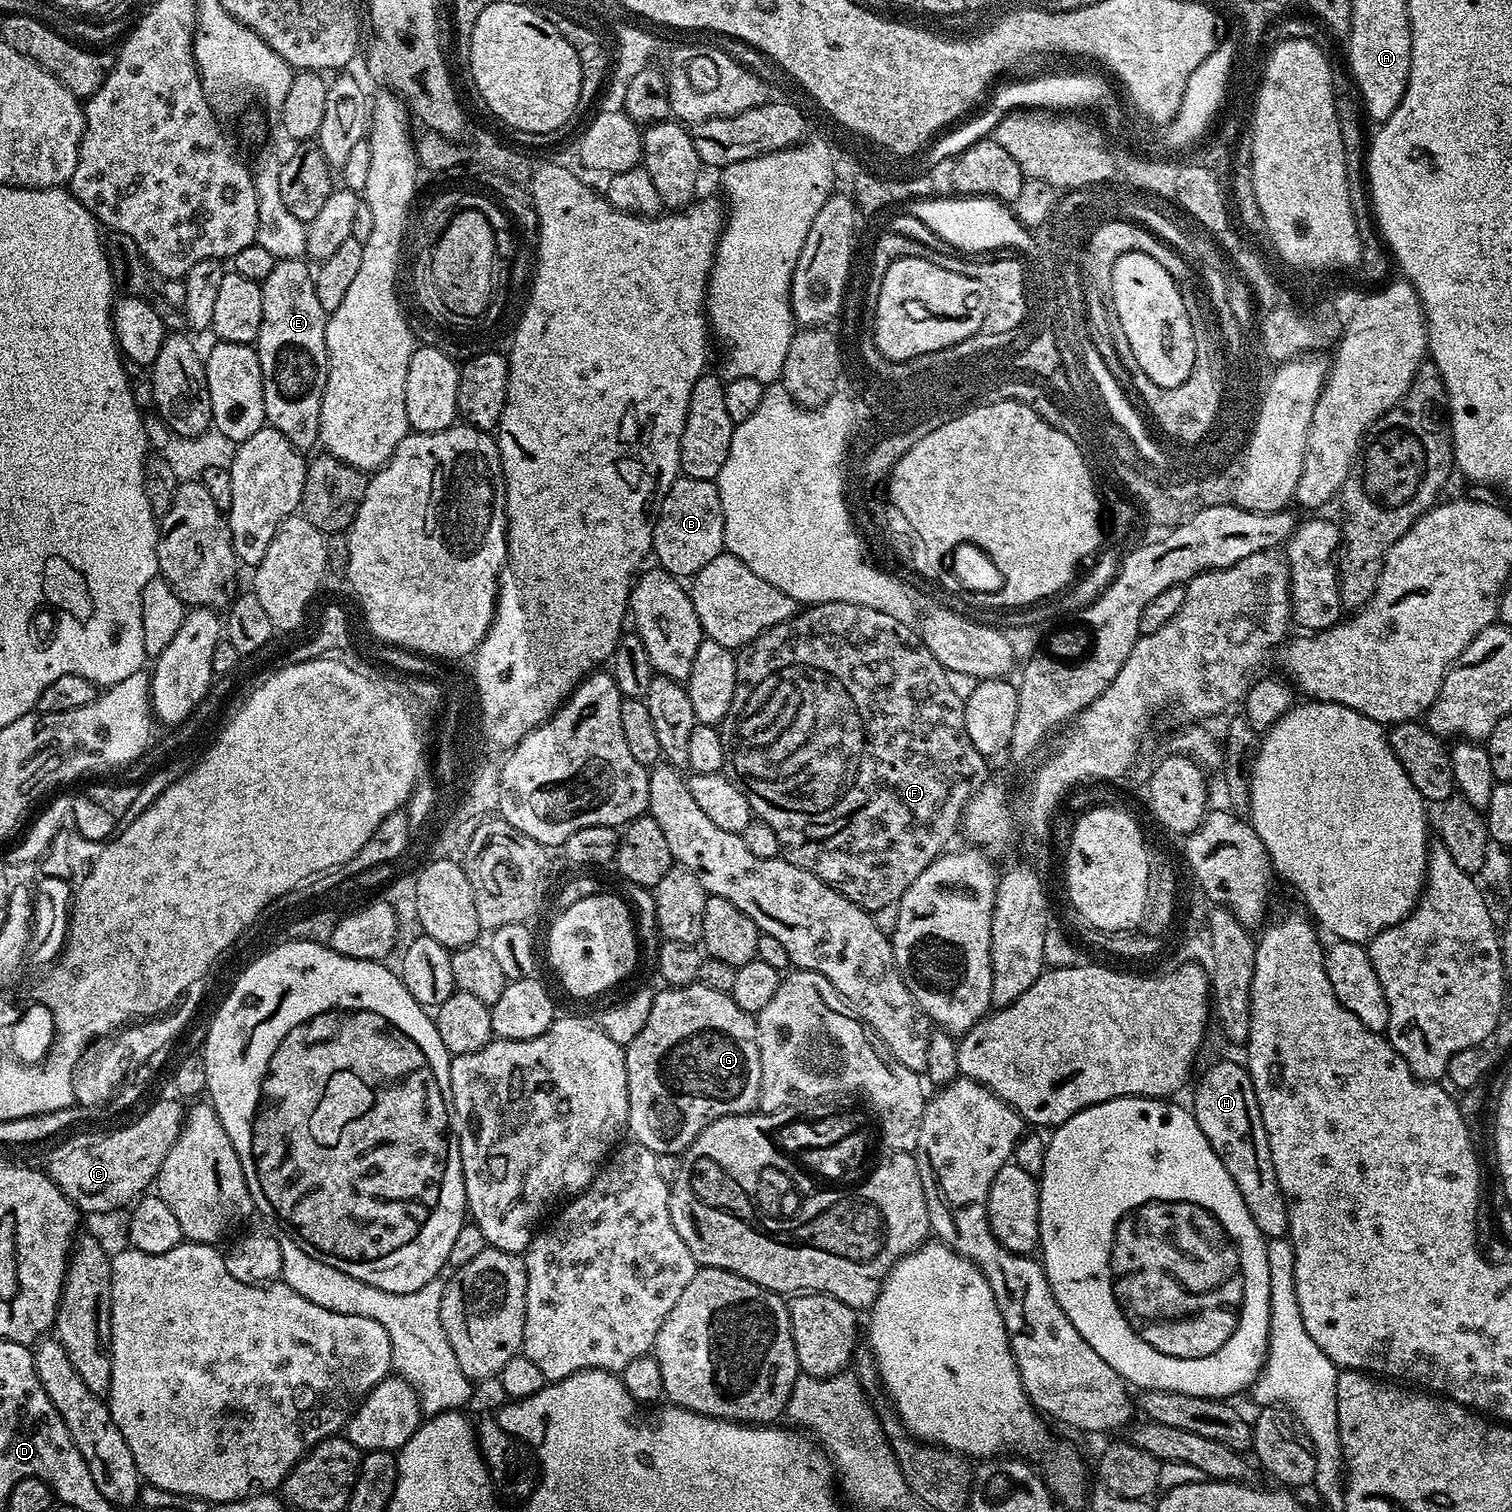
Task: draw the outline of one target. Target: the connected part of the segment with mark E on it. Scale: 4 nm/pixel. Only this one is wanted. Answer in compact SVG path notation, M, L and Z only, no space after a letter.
M303 259L298 260L277 260L274 270L270 270L270 278L266 278L260 284L262 290L262 326L258 330L258 338L254 345L258 354L258 362L262 366L262 390L264 391L264 418L274 430L278 430L287 438L295 448L307 450L307 448L317 447L320 439L320 415L322 414L322 394L326 390L328 381L328 351L326 350L326 326L328 325L329 313L322 310L322 305L318 303L316 293L316 282L313 269L304 265Z

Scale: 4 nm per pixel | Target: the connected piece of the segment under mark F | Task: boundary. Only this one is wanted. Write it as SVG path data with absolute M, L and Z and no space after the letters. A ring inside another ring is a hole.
M826 602L805 607L792 619L768 628L761 636L739 649L734 702L730 702L728 716L723 722L730 766L738 766L730 770L740 770L738 774L744 774L752 792L758 794L758 798L748 800L748 805L759 819L767 822L774 834L778 834L783 859L814 874L869 914L889 906L890 903L900 903L914 878L918 878L918 874L922 874L922 870L933 864L936 857L951 845L948 843L951 842L952 835L955 832L957 835L961 827L964 807L989 779L989 761L978 754L978 750L974 750L974 742L970 742L970 734L966 734L965 697L956 693L952 681L953 677L948 669L940 665L934 654L930 654L930 650L920 639L919 631L912 624L903 624L898 618L890 618L890 614L882 614L882 610L850 602ZM756 766L760 766L762 776L752 774L754 770L758 770ZM764 784L770 788L766 800L762 796Z

